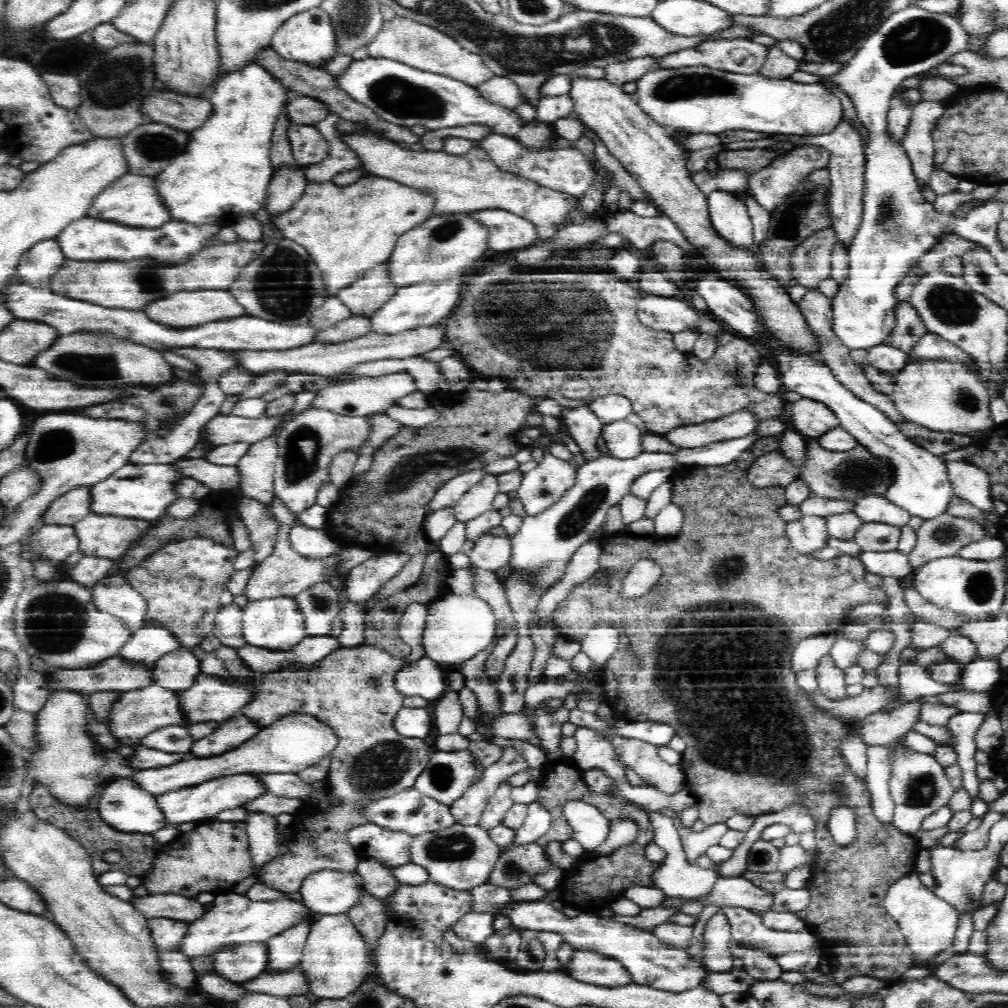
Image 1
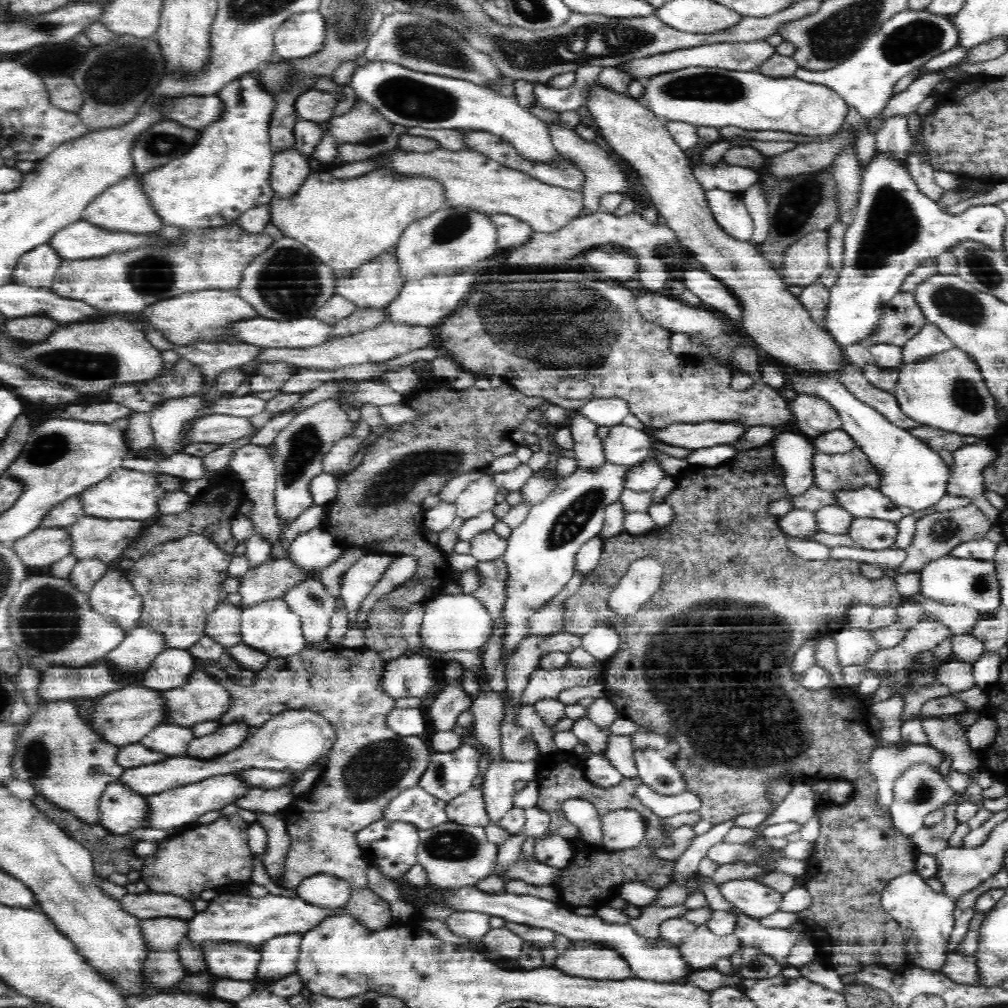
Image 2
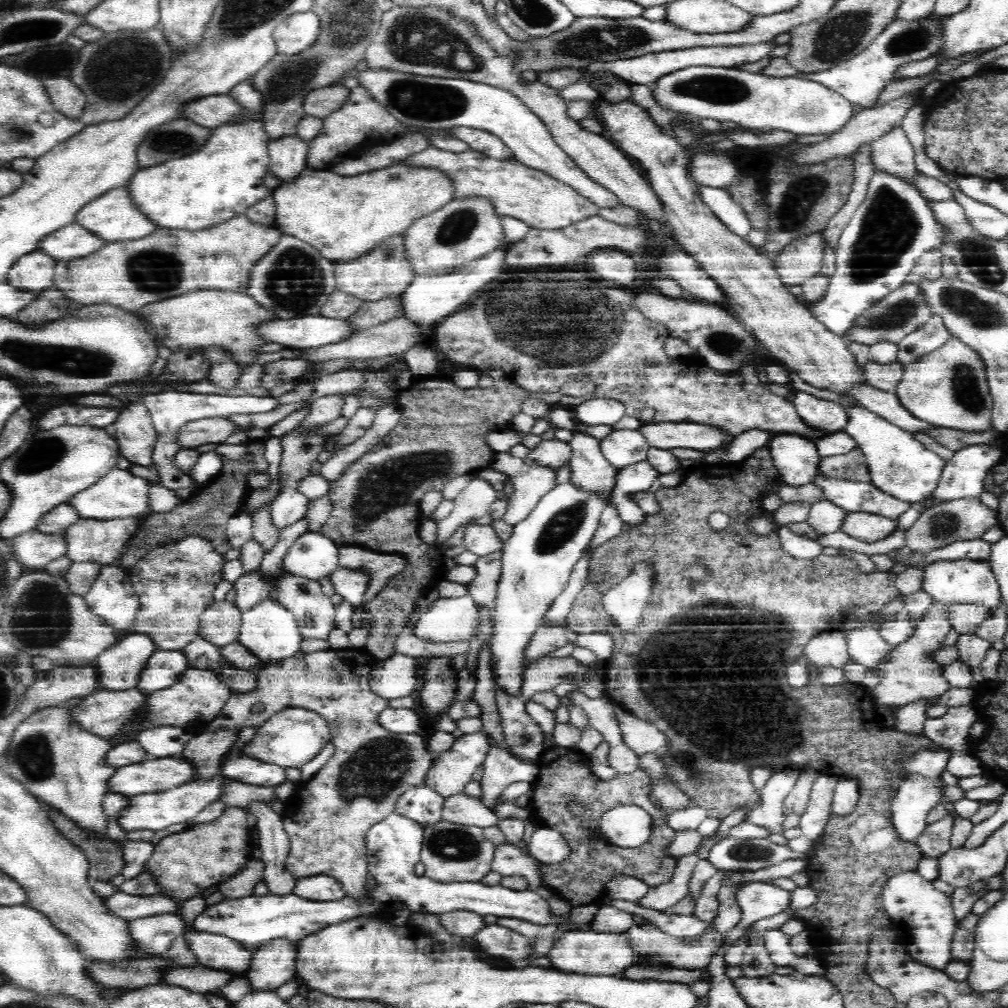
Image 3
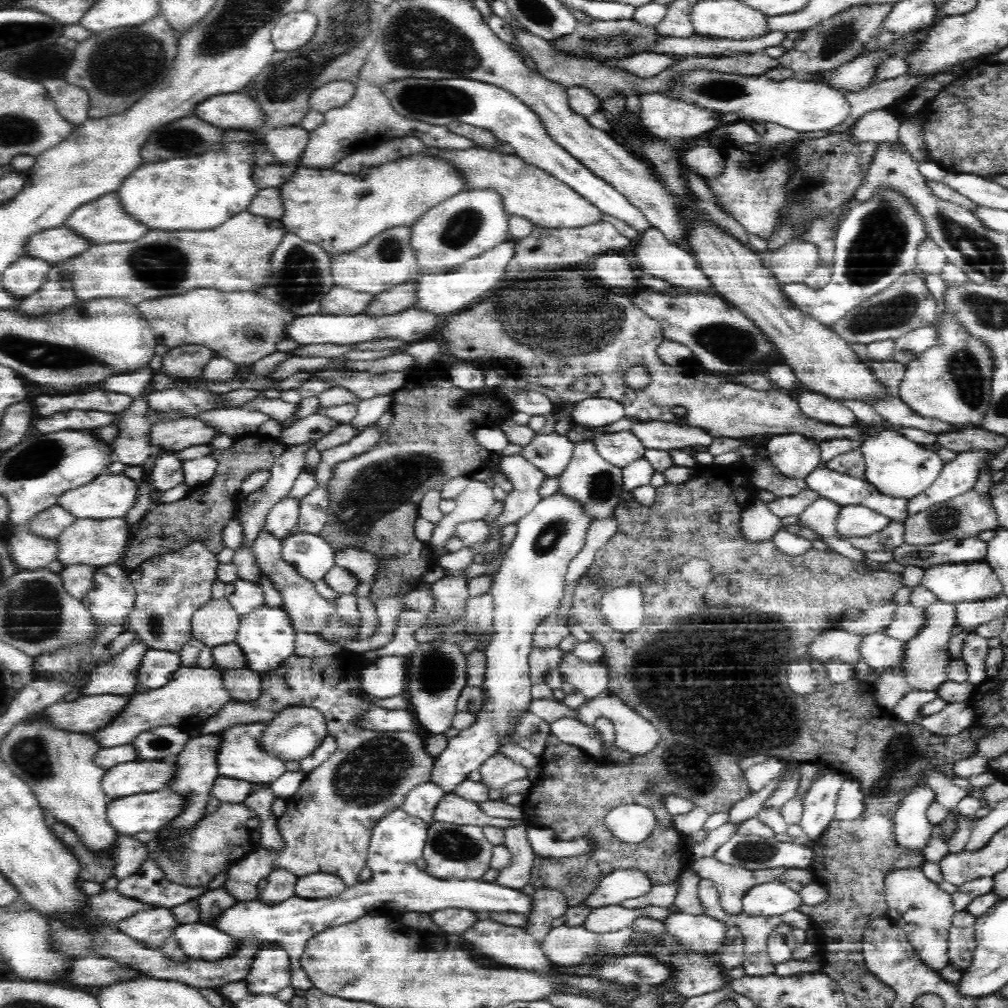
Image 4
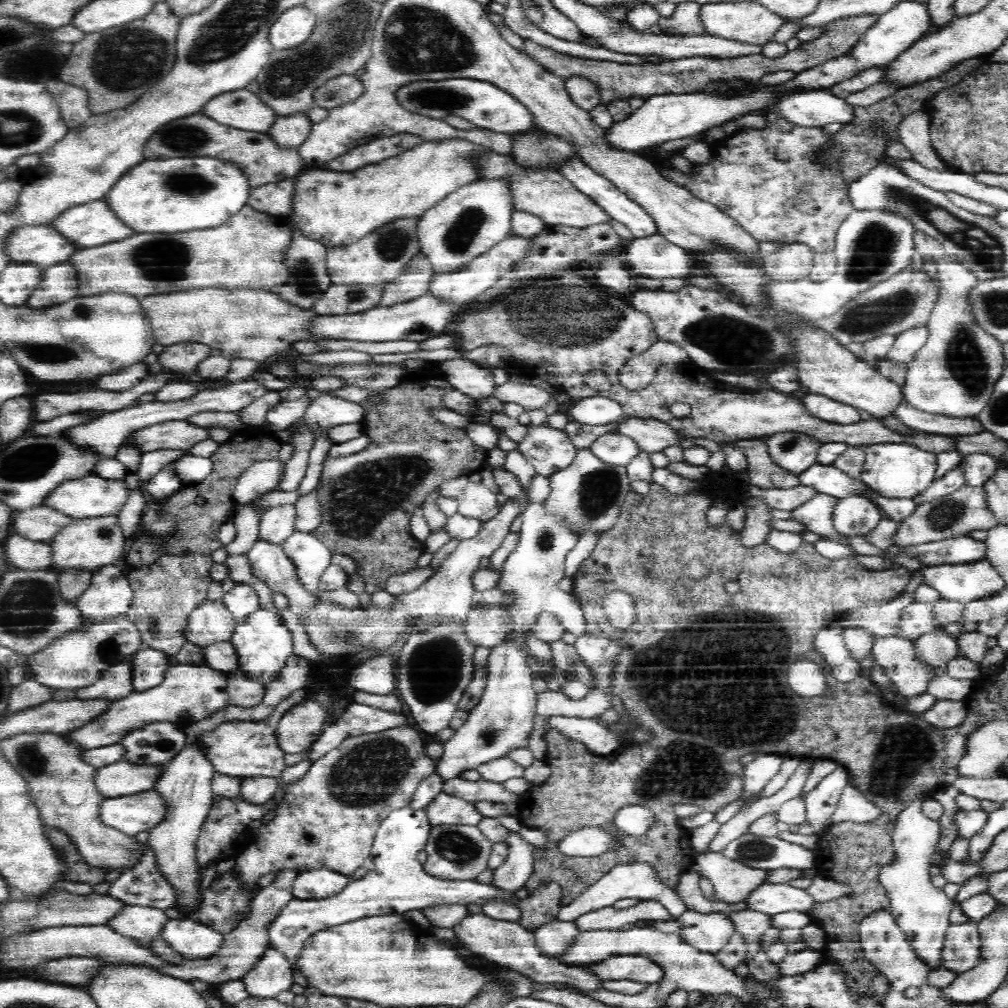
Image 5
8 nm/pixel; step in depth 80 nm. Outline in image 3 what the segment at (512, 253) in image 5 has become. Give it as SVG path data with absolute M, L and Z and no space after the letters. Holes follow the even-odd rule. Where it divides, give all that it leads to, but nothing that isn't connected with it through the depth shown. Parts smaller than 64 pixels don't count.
M501 245L486 256L470 260L460 268L450 270L448 273L416 274L413 282L401 294L401 306L403 306L401 316L432 329L443 318L468 306L472 297L490 286L491 282L505 271L504 258L506 258L508 250L508 245Z

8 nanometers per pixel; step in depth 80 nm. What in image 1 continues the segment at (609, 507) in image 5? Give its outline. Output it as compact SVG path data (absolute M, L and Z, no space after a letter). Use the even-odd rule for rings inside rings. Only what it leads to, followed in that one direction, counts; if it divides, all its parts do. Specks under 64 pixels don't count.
M586 405L570 408L561 414L560 422L563 429L567 430L568 435L574 439L583 452L578 461L600 459L597 440L600 438L604 424L599 423Z

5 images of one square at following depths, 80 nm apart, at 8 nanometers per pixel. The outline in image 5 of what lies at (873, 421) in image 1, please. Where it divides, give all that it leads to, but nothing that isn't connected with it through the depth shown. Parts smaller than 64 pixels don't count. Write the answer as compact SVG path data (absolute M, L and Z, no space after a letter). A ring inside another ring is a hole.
M870 444L862 446L865 461L861 480L881 496L886 498L910 498L920 496L934 481L936 472L935 453L931 453L910 444Z

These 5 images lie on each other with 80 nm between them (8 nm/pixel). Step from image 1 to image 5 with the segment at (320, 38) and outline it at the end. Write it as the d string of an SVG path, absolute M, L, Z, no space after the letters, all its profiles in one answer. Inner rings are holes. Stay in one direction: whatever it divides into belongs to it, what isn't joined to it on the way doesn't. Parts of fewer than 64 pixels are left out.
M292 5L271 26L269 39L274 50L302 45L315 30L316 22L316 16L305 5Z

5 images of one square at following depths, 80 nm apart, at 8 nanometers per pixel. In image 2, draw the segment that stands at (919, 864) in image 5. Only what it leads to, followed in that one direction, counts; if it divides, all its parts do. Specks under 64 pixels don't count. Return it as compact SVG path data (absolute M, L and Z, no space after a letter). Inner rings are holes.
M914 763L907 766L893 784L893 802L890 806L893 825L898 831L908 837L914 836L918 830L925 827L924 819L930 812L942 809L945 802L954 796L955 792L949 787L947 777L938 771L938 767L926 763ZM907 874L894 878L886 886L881 906L902 929L909 962L924 970L940 972L948 958L946 946L955 924L955 902L934 891L919 875Z

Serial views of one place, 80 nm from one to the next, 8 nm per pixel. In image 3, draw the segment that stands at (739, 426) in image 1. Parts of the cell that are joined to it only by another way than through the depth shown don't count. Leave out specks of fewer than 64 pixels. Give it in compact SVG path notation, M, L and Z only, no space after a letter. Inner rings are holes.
M649 423L639 428L648 447L709 451L730 443L733 436L698 423Z

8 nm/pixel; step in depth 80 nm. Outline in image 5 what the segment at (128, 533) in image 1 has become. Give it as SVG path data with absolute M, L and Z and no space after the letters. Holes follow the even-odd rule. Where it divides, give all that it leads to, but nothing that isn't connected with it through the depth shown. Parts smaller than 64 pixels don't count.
M114 516L73 519L50 541L52 545L51 570L86 569L92 572L106 565L117 564L126 552L126 537L120 528L120 521Z

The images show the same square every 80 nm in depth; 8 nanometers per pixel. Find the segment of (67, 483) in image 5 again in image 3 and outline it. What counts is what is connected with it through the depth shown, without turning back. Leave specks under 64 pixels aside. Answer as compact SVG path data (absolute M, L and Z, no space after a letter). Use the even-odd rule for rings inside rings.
M117 466L102 476L98 482L88 486L78 495L68 500L77 514L91 519L117 519L126 517L144 517L150 511L149 504L150 481L134 475L129 470Z

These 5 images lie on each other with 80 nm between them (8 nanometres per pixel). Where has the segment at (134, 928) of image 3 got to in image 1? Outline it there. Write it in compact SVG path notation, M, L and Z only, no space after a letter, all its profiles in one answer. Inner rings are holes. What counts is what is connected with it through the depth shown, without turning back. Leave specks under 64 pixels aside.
M167 917L152 918L147 922L147 930L154 941L154 946L160 951L178 950L182 939L189 932L189 923L174 921Z

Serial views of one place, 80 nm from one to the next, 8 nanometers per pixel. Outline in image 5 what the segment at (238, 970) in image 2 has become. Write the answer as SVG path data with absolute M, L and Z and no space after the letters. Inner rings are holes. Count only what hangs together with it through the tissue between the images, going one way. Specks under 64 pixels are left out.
M170 919L159 932L176 952L186 959L203 959L218 952L224 935L213 928L194 920Z

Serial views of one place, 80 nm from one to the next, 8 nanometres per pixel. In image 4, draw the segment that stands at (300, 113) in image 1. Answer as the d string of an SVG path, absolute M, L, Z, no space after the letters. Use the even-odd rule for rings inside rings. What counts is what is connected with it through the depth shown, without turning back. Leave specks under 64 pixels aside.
M334 80L317 88L309 98L309 110L326 114L332 108L346 104L357 91L357 86L347 80Z

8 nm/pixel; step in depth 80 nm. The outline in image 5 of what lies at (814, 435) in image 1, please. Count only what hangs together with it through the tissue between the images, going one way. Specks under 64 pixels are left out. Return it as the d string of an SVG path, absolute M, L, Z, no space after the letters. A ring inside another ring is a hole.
M810 393L802 401L806 409L821 420L836 424L853 424L865 419L864 413L842 402Z

